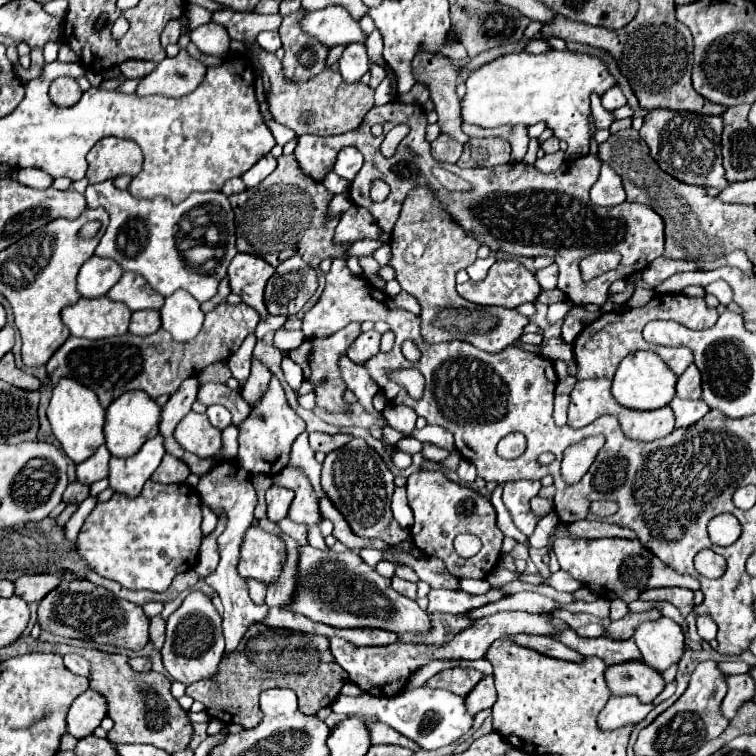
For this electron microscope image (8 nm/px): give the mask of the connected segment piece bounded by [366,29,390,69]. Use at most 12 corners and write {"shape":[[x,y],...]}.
{"shape":[[378,29],[366,39],[366,51],[372,65],[390,69],[382,59],[382,35]]}

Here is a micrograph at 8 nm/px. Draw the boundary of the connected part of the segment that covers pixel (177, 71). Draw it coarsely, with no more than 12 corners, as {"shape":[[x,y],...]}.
{"shape":[[186,49],[166,57],[136,95],[184,97],[208,67]]}

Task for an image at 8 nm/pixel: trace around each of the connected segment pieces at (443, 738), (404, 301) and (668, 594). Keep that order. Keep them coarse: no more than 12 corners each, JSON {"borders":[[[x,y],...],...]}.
{"borders":[[[416,687],[394,697],[344,697],[332,711],[376,715],[422,749],[474,725],[464,697]],[[402,291],[394,303],[417,316],[421,307],[412,295]],[[680,587],[648,589],[642,601],[668,601],[686,617],[694,607],[694,593]]]}

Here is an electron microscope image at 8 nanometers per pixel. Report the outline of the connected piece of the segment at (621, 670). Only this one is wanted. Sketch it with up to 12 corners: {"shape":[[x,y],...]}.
{"shape":[[630,661],[608,667],[612,695],[652,703],[666,681],[652,667]]}

